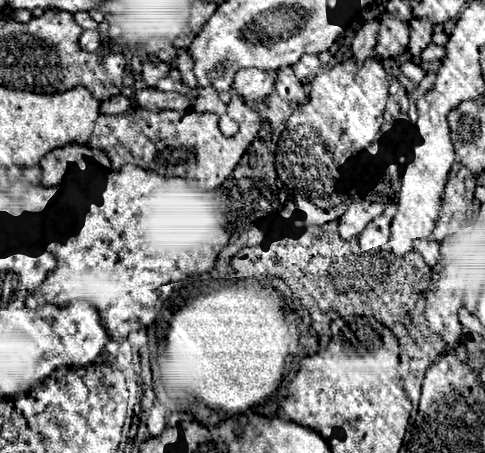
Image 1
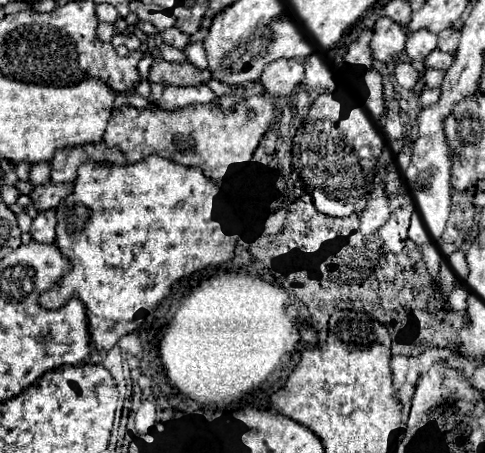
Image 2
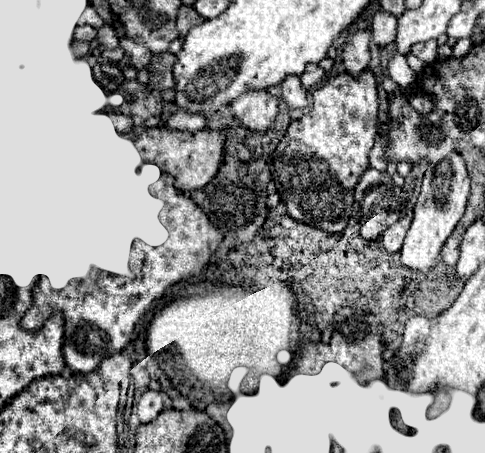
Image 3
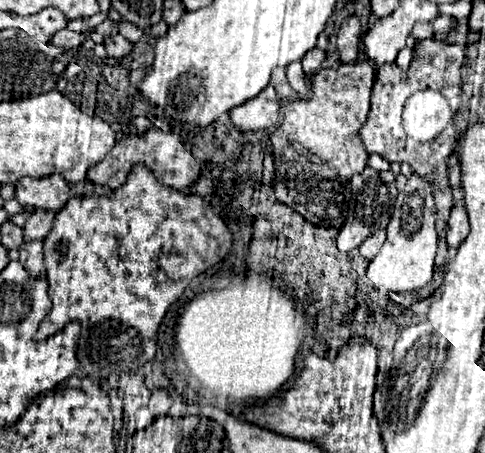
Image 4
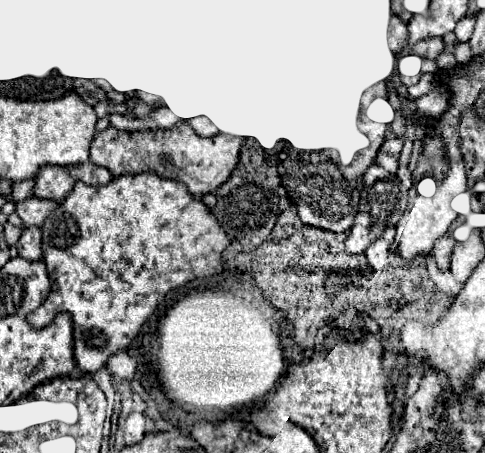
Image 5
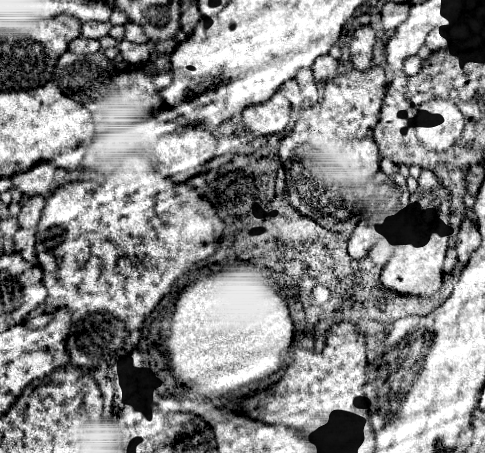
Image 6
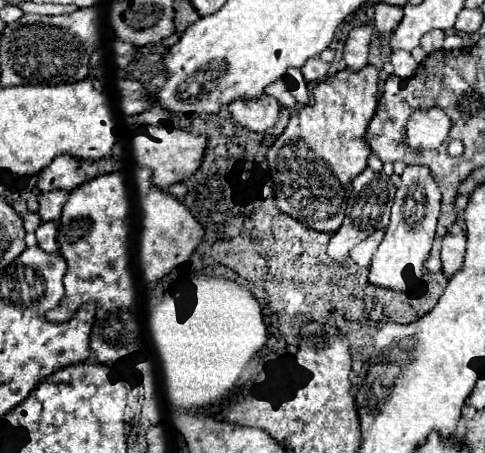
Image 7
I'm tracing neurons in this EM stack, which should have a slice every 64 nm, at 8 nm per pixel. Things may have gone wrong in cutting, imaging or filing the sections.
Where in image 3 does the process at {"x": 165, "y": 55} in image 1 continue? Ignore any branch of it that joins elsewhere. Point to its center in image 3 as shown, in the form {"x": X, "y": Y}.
{"x": 141, "y": 57}

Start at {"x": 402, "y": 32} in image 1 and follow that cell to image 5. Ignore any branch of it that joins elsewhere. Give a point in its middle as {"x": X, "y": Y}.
{"x": 393, "y": 34}

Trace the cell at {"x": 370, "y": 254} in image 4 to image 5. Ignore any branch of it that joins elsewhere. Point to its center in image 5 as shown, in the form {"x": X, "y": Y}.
{"x": 378, "y": 255}

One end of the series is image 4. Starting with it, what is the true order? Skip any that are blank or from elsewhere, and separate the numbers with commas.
4, 6, 7, 3, 5, 2, 1

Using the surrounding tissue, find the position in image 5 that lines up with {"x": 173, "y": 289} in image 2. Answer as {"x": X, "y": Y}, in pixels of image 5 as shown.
{"x": 162, "y": 304}

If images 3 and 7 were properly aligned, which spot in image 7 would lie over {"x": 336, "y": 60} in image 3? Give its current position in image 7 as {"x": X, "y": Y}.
{"x": 338, "y": 53}

